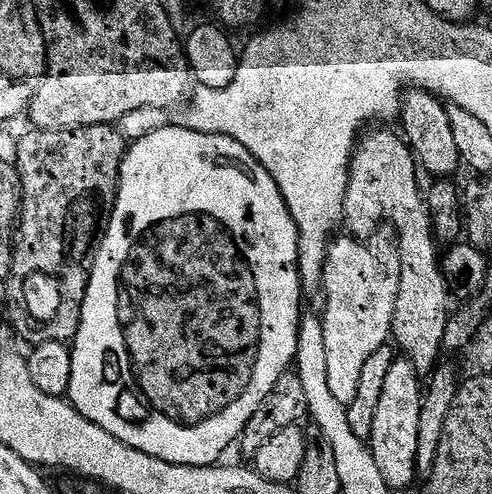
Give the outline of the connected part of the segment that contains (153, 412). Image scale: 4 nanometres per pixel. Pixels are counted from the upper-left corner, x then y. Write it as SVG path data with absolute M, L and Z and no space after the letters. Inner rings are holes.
M168 127L158 129L152 133L146 133L144 137L138 138L128 148L127 156L123 158L123 166L119 172L119 197L115 200L115 210L111 216L109 229L104 235L103 242L99 248L99 254L95 260L95 266L89 279L89 287L85 295L85 303L81 311L81 323L79 330L71 345L71 358L73 359L73 375L69 383L69 400L75 406L75 410L85 419L97 423L97 427L105 427L109 435L121 439L121 443L129 443L129 447L137 447L137 451L145 451L145 455L157 455L157 459L165 459L169 463L181 463L182 465L214 465L220 460L219 457L231 444L238 442L243 436L243 428L253 419L253 411L261 407L271 396L273 387L281 375L292 368L296 360L298 351L298 333L301 310L299 304L304 304L303 285L299 281L299 227L269 171L260 161L247 150L244 145L237 143L237 139L226 137L220 133L198 133L192 129L180 129L178 127Z

